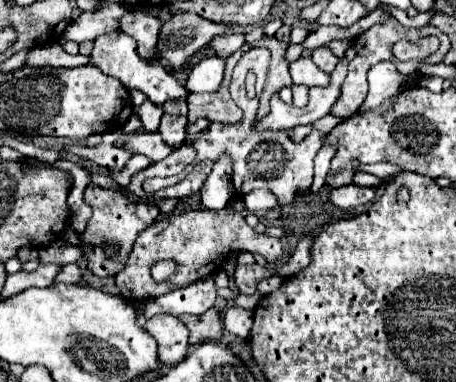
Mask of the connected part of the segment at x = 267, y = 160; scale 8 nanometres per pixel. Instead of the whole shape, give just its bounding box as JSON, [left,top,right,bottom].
[143,120,323,206]

